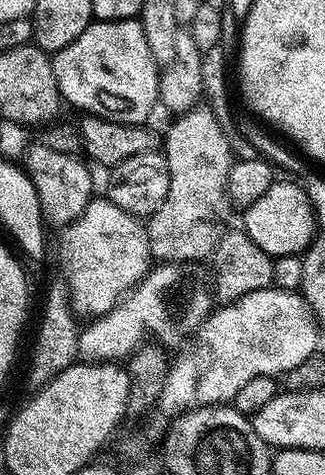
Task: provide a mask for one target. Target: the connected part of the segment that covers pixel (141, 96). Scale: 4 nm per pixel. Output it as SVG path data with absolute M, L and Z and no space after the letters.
M127 18L126 20L118 20L117 22L93 22L86 28L86 32L82 32L82 36L78 36L78 40L74 40L74 44L66 44L66 48L62 48L57 54L51 55L52 67L54 68L54 80L60 89L60 97L65 103L68 102L78 109L84 110L85 115L95 116L97 118L106 118L109 122L125 122L126 124L134 124L135 126L147 123L149 120L148 113L152 109L157 109L158 99L160 96L160 70L156 65L156 61L150 56L150 46L146 44L146 32L142 32L142 24L136 18Z

